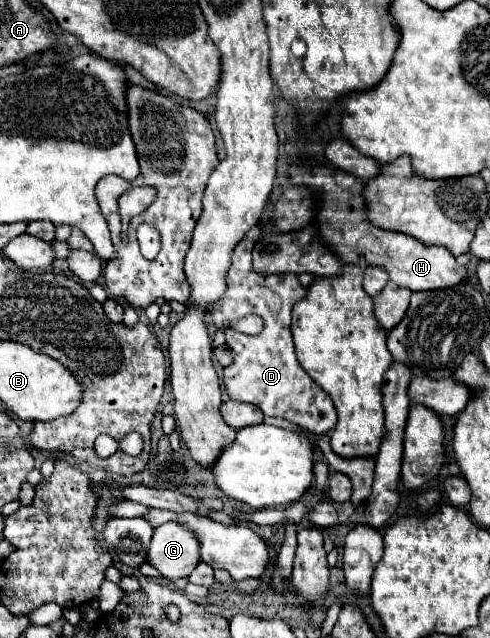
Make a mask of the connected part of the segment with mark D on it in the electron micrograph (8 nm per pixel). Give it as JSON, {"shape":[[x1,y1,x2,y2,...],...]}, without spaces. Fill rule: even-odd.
{"shape":[[252,229,234,250,226,276,226,295,220,299,220,303,216,303,216,307,212,307,212,321,216,327,242,319,250,313,264,319,264,329,258,335,244,335,232,327,226,329,228,349,236,349,236,363,224,367,224,387,232,399,254,403,264,415,288,419,312,433,330,431,336,425,334,405,300,367,290,335,292,307,306,295,306,289,300,285,298,275,294,273,260,275,252,269,252,245,256,243,258,235,260,229]]}

